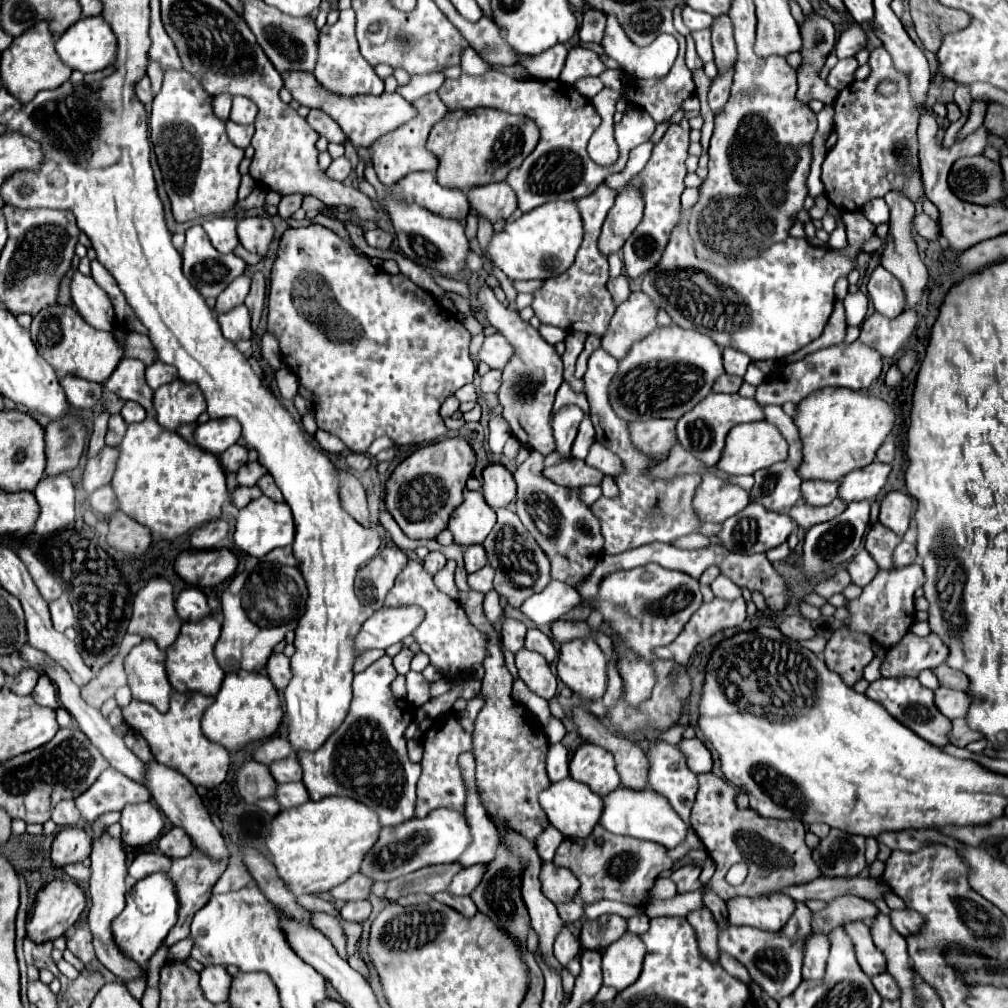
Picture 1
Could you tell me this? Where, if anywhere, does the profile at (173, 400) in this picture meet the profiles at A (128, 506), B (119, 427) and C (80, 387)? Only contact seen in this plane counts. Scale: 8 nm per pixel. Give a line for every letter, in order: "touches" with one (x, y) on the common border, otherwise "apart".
A: touches (163, 426)
B: apart
C: apart

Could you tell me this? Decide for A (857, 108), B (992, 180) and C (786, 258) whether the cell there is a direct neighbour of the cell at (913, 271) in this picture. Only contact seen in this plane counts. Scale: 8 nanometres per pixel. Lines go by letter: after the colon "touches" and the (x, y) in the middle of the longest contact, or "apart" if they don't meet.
A: touches (901, 191)
B: apart
C: apart

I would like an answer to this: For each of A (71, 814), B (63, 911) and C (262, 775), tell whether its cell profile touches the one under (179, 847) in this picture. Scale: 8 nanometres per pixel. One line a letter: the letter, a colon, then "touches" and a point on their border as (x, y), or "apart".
A: apart
B: apart
C: apart

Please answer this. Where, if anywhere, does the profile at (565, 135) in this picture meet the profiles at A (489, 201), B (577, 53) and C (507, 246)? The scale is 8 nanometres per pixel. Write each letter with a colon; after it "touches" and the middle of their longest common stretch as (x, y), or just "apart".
A: touches (513, 191)
B: touches (565, 83)
C: touches (548, 203)

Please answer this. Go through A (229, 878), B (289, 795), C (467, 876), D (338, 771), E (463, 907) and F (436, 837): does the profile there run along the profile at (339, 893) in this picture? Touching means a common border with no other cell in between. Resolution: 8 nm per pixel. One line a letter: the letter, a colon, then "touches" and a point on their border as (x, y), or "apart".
A: apart
B: apart
C: apart
D: apart
E: apart
F: touches (366, 876)

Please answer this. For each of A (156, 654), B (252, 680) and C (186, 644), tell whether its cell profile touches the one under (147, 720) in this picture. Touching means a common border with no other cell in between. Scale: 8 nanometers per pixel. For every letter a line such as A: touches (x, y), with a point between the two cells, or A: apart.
A: touches (154, 705)
B: touches (207, 736)
C: touches (193, 690)

